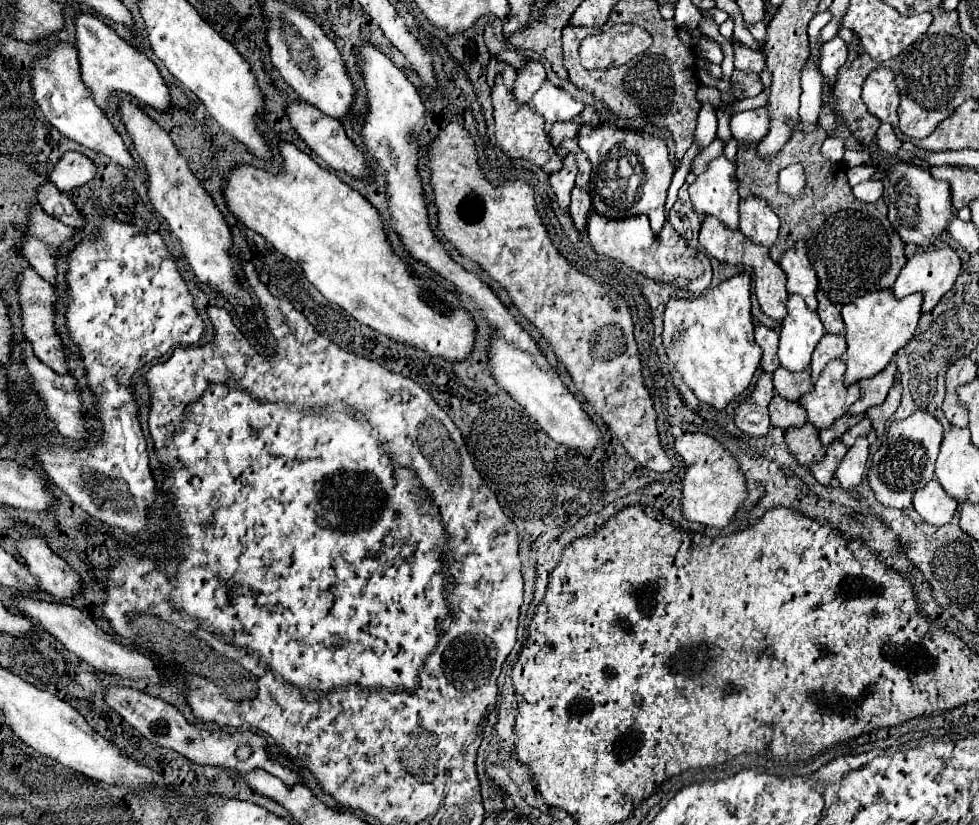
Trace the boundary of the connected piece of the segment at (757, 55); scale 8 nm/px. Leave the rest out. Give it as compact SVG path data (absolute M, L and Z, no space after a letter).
M734 42L734 66L738 70L750 70L750 72L762 72L764 56L758 50L752 50L744 46L742 42Z

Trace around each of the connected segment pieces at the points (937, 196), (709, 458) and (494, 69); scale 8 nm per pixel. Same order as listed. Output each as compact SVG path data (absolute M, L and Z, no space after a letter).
M900 160L886 168L886 176L888 176L888 218L894 230L900 234L902 242L914 242L922 248L936 242L936 238L942 234L942 230L954 216L948 184L934 180L926 168Z
M684 434L676 438L676 452L686 462L686 474L682 478L682 512L690 522L724 528L734 518L740 504L748 498L746 476L740 470L738 460L708 434Z
M490 56L490 62L488 62L488 84L490 84L490 86L494 84L496 74L502 74L504 68L506 68L504 62L500 62L496 56Z

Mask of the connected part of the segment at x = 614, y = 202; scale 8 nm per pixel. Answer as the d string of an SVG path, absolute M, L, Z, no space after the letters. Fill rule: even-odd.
M582 124L578 132L578 144L580 150L586 152L588 160L592 162L588 188L594 210L606 218L626 218L632 214L646 214L650 218L652 230L658 232L666 220L664 202L674 174L664 138L646 136L644 132L638 130L618 128L616 124L598 124L598 126ZM618 150L638 150L642 172L634 172L632 168L632 176L628 178L618 176Z

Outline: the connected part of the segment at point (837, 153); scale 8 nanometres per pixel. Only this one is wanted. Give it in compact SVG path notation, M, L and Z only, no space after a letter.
M828 136L824 146L822 146L822 154L824 158L832 160L832 162L840 162L842 160L842 152L844 152L844 146L842 146L842 138L840 136Z

